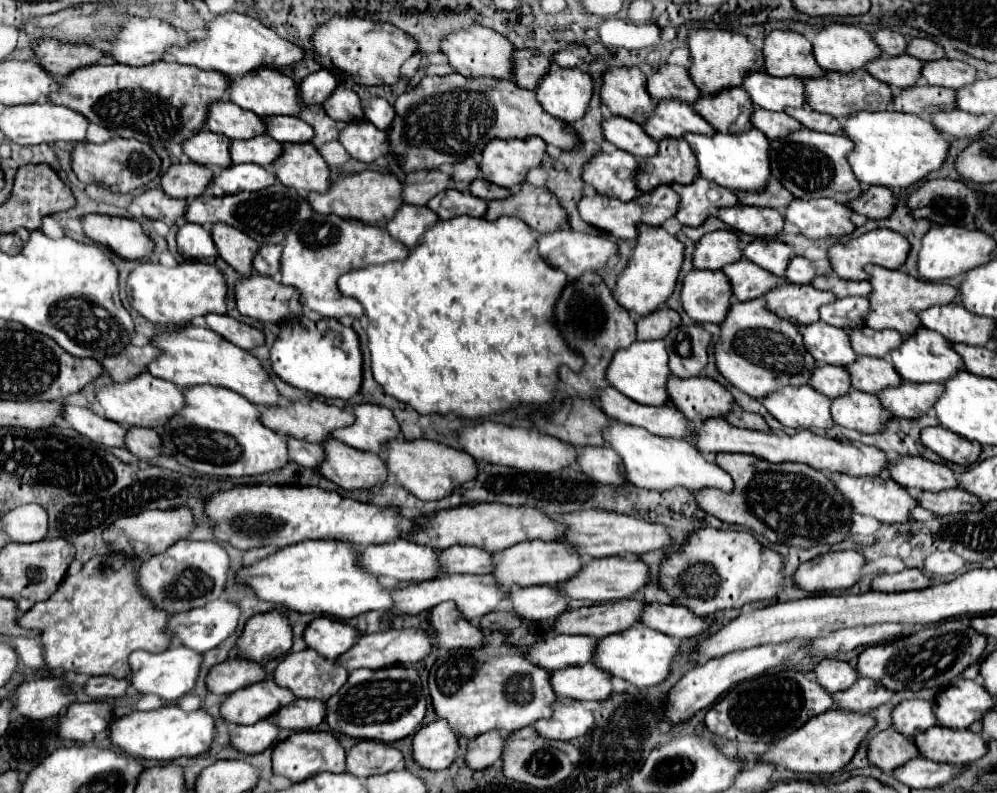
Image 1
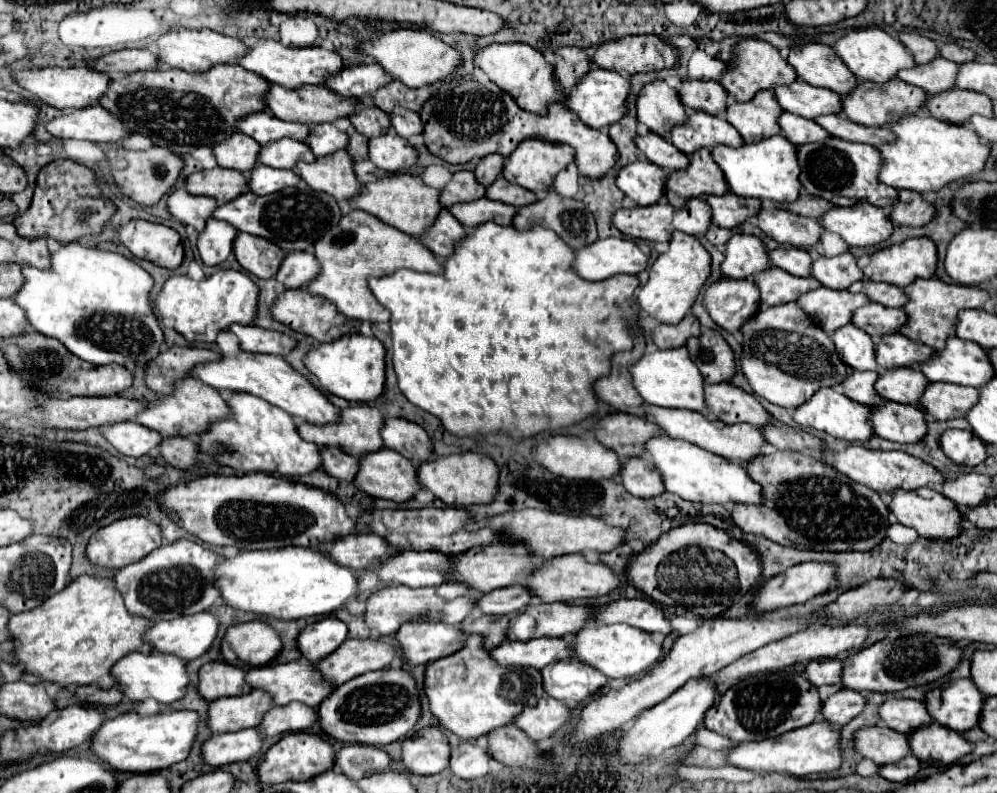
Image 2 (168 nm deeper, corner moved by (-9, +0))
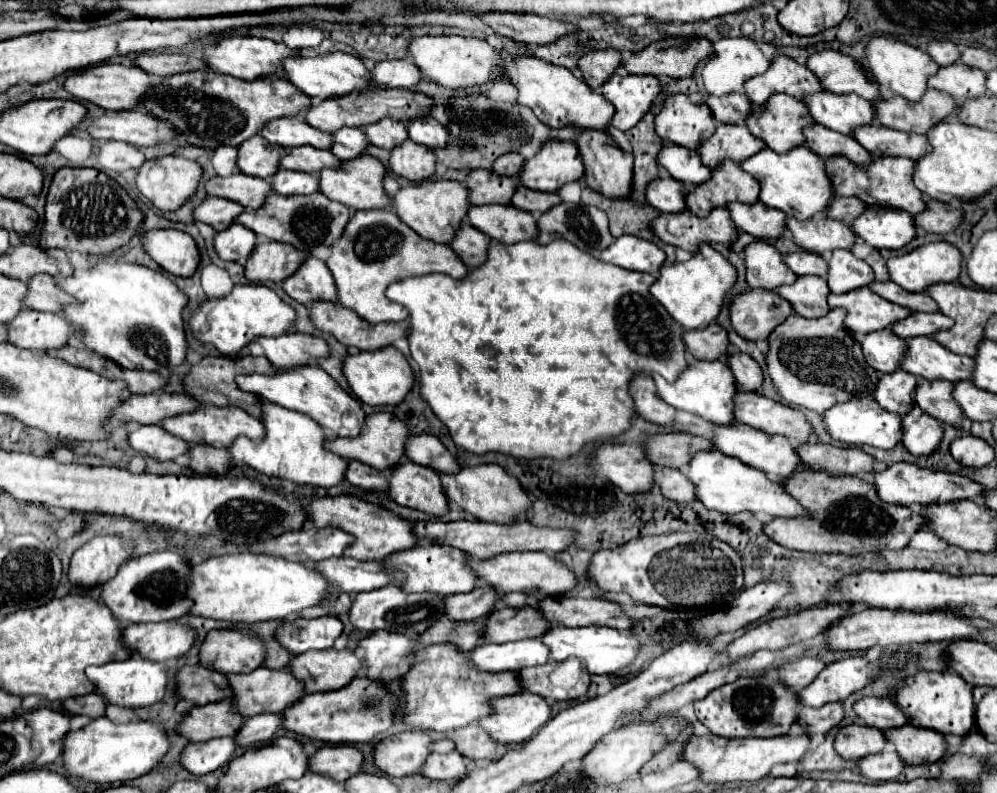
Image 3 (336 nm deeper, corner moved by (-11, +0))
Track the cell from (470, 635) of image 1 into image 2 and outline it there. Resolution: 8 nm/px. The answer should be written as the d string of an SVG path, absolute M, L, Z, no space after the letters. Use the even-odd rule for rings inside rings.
M405 623L395 633L401 653L409 665L427 665L461 649L465 637L457 627L445 623Z

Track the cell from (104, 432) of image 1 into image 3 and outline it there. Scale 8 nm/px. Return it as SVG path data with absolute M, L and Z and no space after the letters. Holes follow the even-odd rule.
M141 425L127 435L127 441L135 451L159 461L175 459L179 455L185 455L189 449L183 439L163 431L159 425Z

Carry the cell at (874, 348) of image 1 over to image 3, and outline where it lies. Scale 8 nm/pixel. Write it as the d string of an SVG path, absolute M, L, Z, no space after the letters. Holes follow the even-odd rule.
M913 337L903 339L907 349L901 359L901 369L923 377L923 379L947 379L947 381L963 381L969 379L973 369L973 359L951 353L941 347L931 337Z

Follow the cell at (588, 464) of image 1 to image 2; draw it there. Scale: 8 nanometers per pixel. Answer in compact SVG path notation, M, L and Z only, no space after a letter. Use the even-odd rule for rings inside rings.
M631 457L623 463L621 483L635 497L657 497L665 493L665 485L661 481L659 471L645 457Z

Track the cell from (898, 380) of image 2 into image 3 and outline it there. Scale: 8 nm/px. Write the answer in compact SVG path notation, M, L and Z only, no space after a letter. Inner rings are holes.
M919 379L913 391L913 401L937 421L959 427L965 417L957 407L957 403L953 401L951 389L953 389L953 383L945 379L937 379L937 381Z

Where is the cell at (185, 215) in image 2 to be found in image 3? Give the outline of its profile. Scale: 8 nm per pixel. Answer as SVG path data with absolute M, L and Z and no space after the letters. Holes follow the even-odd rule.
M207 197L207 199L203 199L201 205L197 205L193 209L193 219L211 225L215 231L223 231L225 227L229 227L233 223L233 219L243 209L245 207L241 207L235 201L227 201L227 199L219 199L219 197Z

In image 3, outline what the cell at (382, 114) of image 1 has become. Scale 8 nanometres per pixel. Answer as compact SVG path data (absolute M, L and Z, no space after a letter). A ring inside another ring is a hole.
M431 117L409 119L407 133L409 133L409 139L413 139L415 143L421 143L421 145L427 145L429 149L445 147L445 143L449 141L449 133L445 133L445 127L439 125Z

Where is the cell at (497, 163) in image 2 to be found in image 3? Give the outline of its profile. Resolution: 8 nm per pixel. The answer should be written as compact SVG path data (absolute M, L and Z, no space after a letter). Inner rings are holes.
M505 153L501 157L497 157L497 161L493 163L493 173L497 175L505 175L505 177L511 177L515 173L519 173L521 165L523 165L523 157L519 153Z

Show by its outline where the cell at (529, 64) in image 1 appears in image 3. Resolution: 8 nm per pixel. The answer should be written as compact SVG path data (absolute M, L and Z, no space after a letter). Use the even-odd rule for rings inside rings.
M607 49L607 51L589 51L587 55L583 55L583 59L579 59L577 69L581 71L585 83L593 89L593 91L601 91L603 81L621 65L621 55L615 49Z

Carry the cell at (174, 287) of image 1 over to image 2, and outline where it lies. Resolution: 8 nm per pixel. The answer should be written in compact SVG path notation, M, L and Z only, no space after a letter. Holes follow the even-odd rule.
M225 269L209 275L203 281L195 281L187 275L171 277L159 297L155 299L155 309L161 317L175 321L175 331L179 331L191 343L215 343L217 333L229 329L233 323L253 325L259 305L259 287L241 271Z

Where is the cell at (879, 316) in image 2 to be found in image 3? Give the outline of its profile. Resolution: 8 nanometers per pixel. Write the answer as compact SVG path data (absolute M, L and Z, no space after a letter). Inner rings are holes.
M939 311L935 313L911 313L907 319L895 321L889 329L899 337L919 337L919 335L931 335L931 331L949 329L953 321Z

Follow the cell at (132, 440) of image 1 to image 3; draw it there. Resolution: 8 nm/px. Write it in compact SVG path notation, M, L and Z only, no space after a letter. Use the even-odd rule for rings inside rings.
M193 445L187 455L191 459L191 469L197 475L223 475L231 461L227 449L217 449L211 445Z

